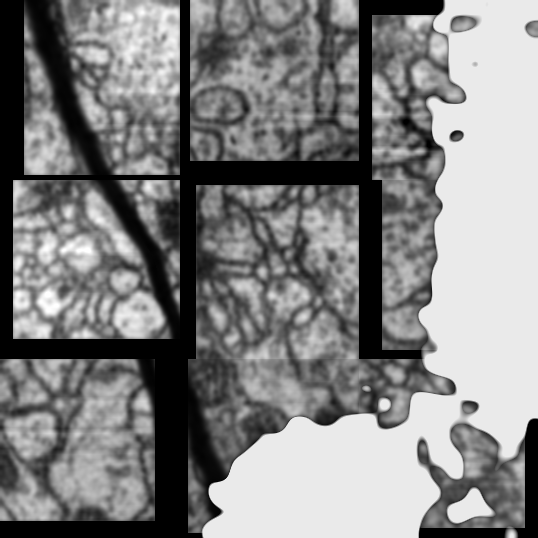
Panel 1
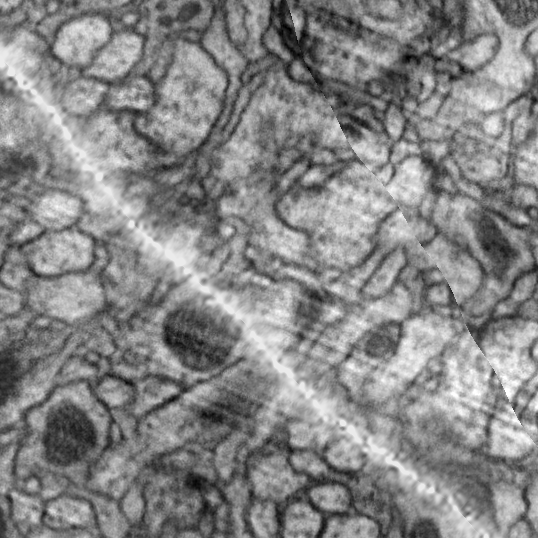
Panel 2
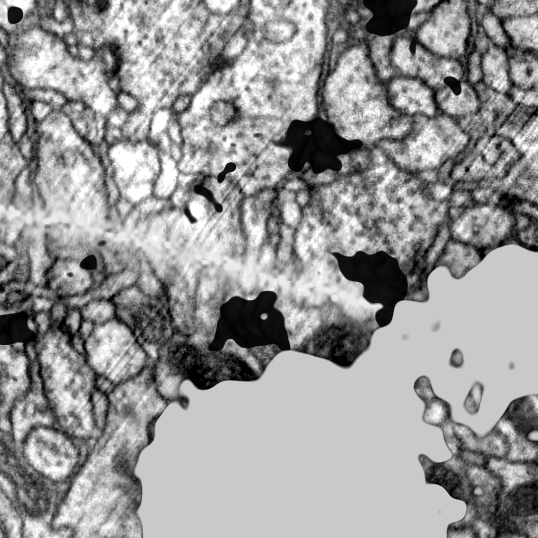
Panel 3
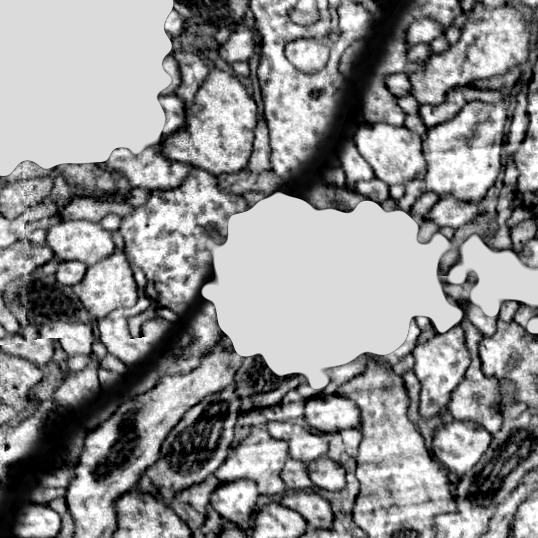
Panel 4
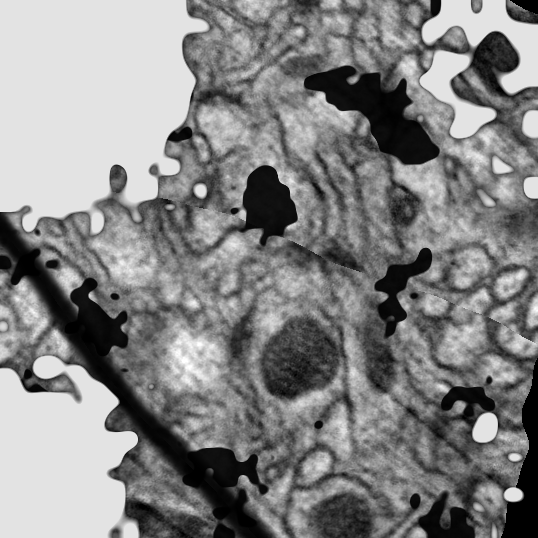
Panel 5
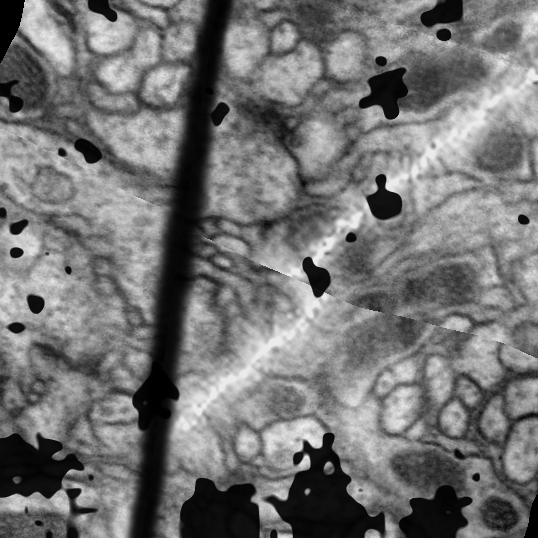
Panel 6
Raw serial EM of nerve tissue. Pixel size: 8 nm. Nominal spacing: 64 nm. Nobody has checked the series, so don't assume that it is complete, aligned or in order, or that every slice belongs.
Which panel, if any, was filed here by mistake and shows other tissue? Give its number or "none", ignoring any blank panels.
none

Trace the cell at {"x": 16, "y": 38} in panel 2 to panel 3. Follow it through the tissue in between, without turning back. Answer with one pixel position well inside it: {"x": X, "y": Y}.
{"x": 495, "y": 62}

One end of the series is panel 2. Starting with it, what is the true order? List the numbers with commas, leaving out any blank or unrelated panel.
2, 5, 6, 3, 4, 1

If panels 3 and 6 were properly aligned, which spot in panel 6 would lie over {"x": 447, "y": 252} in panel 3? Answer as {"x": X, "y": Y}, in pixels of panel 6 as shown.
{"x": 259, "y": 81}

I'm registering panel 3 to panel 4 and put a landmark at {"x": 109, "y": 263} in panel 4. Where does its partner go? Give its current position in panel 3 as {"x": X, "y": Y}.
{"x": 460, "y": 245}

